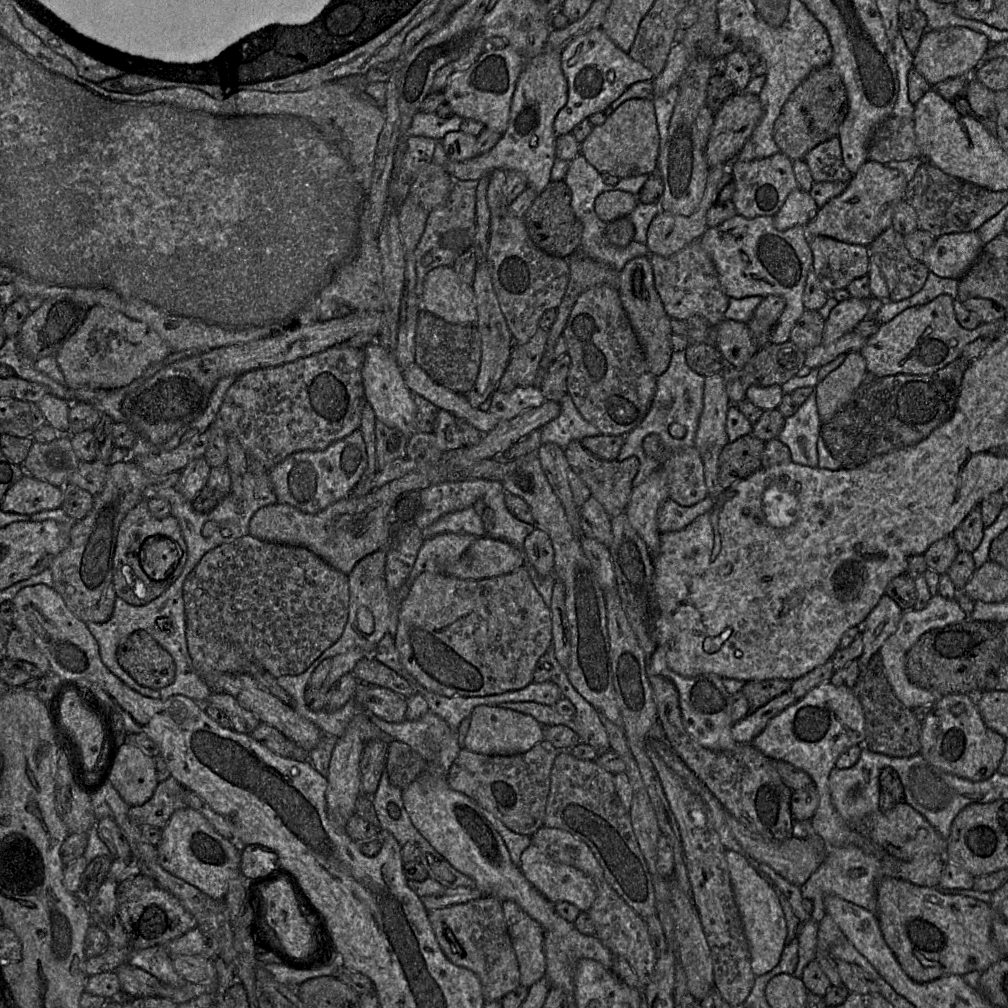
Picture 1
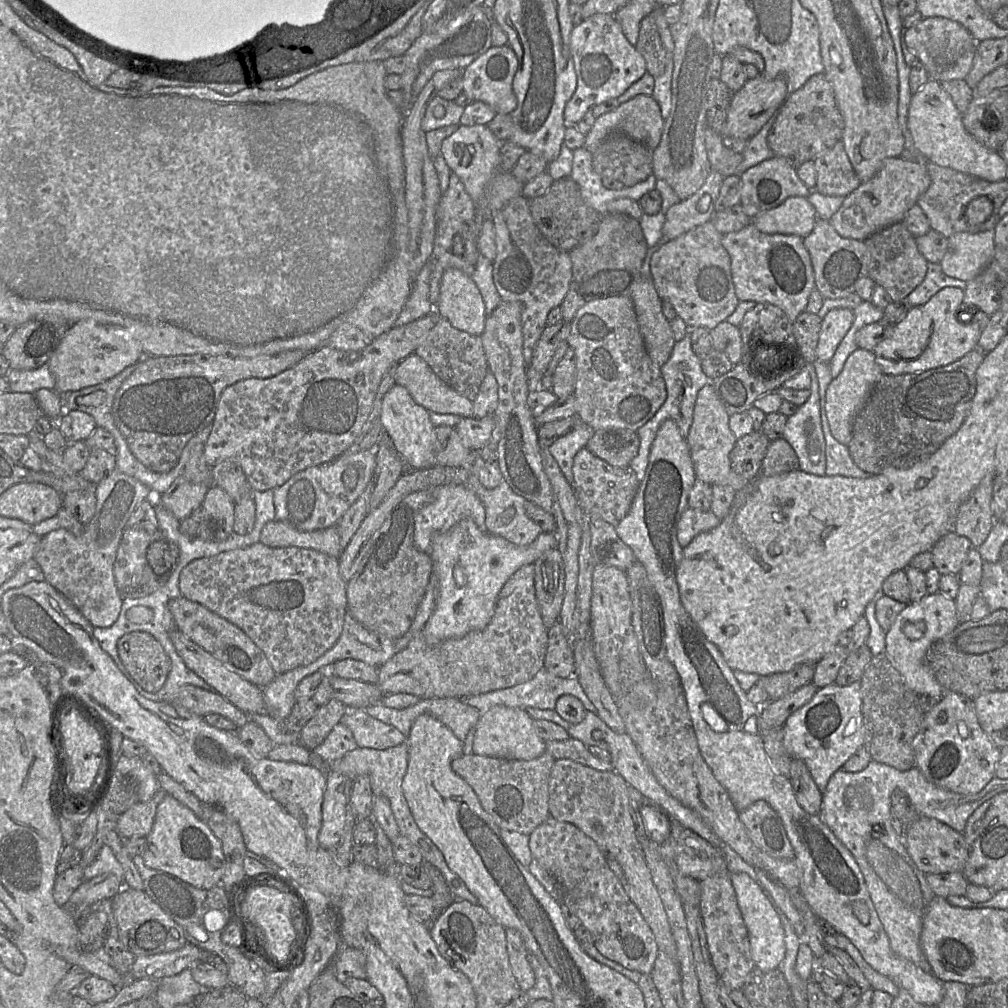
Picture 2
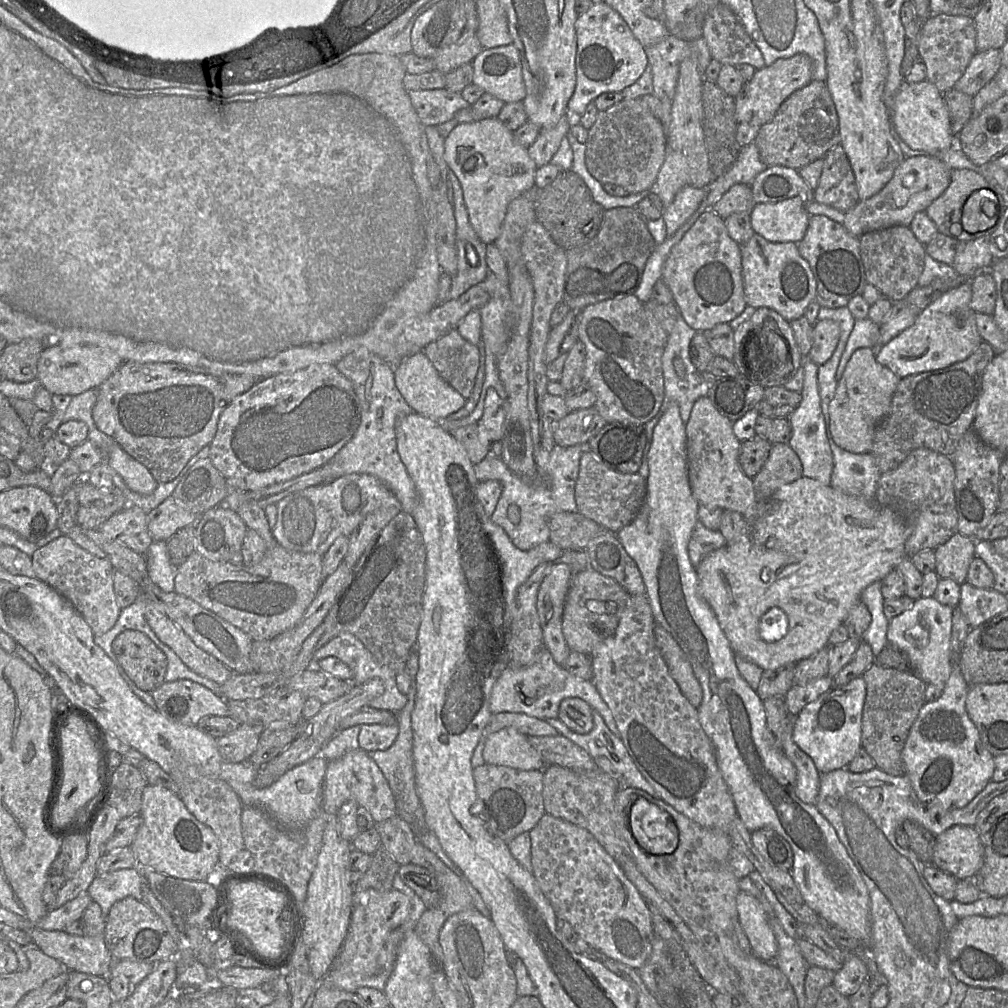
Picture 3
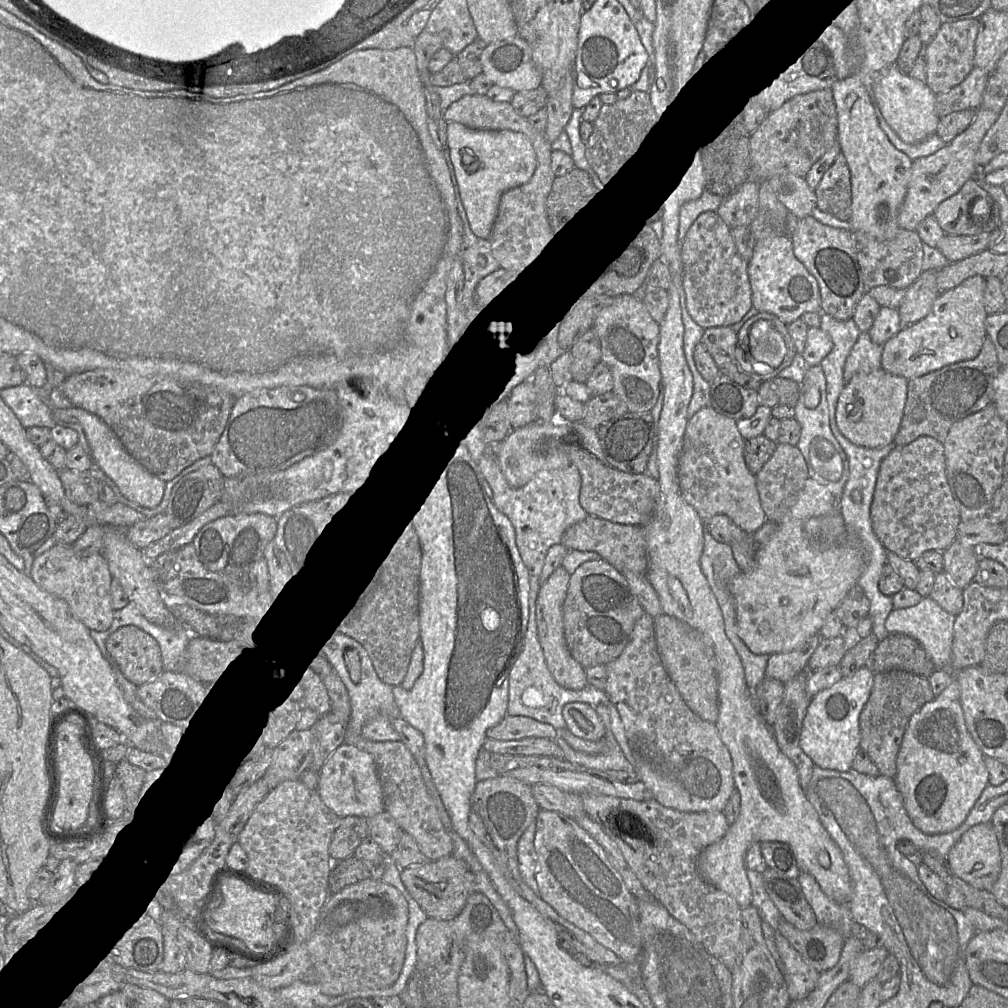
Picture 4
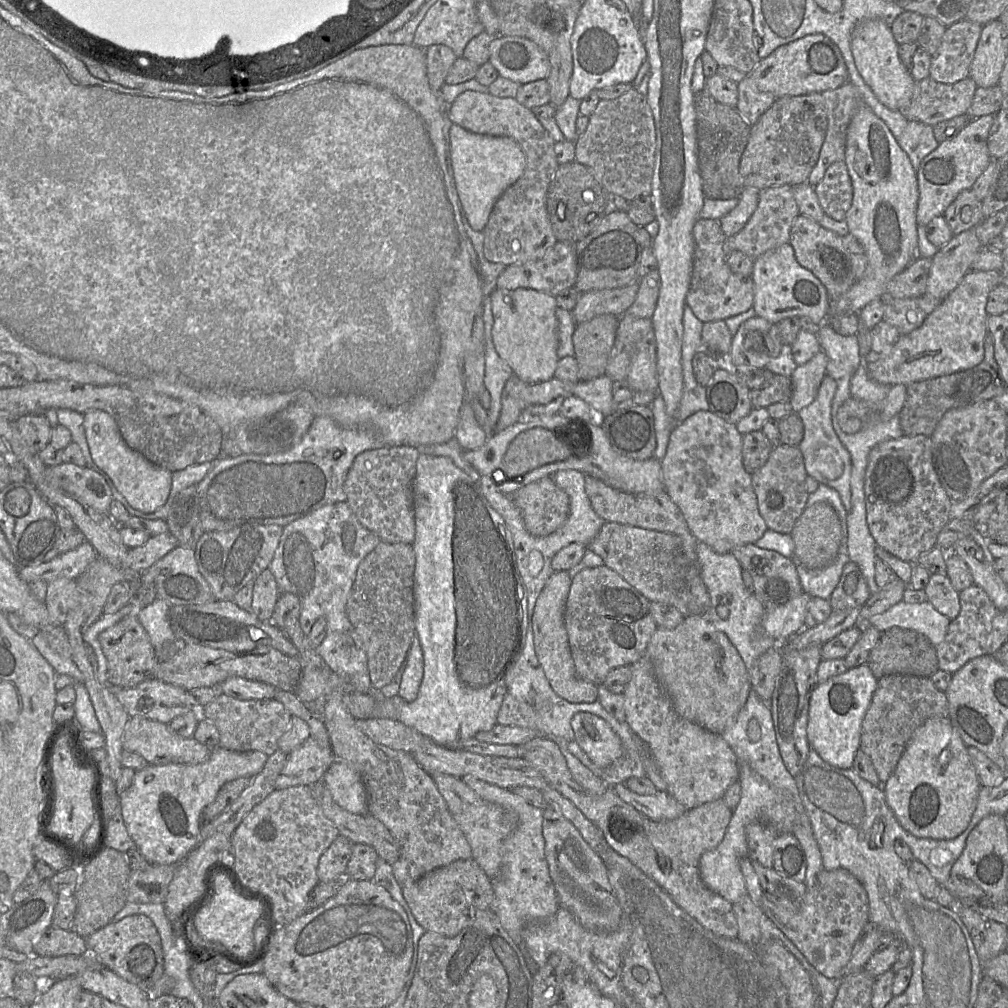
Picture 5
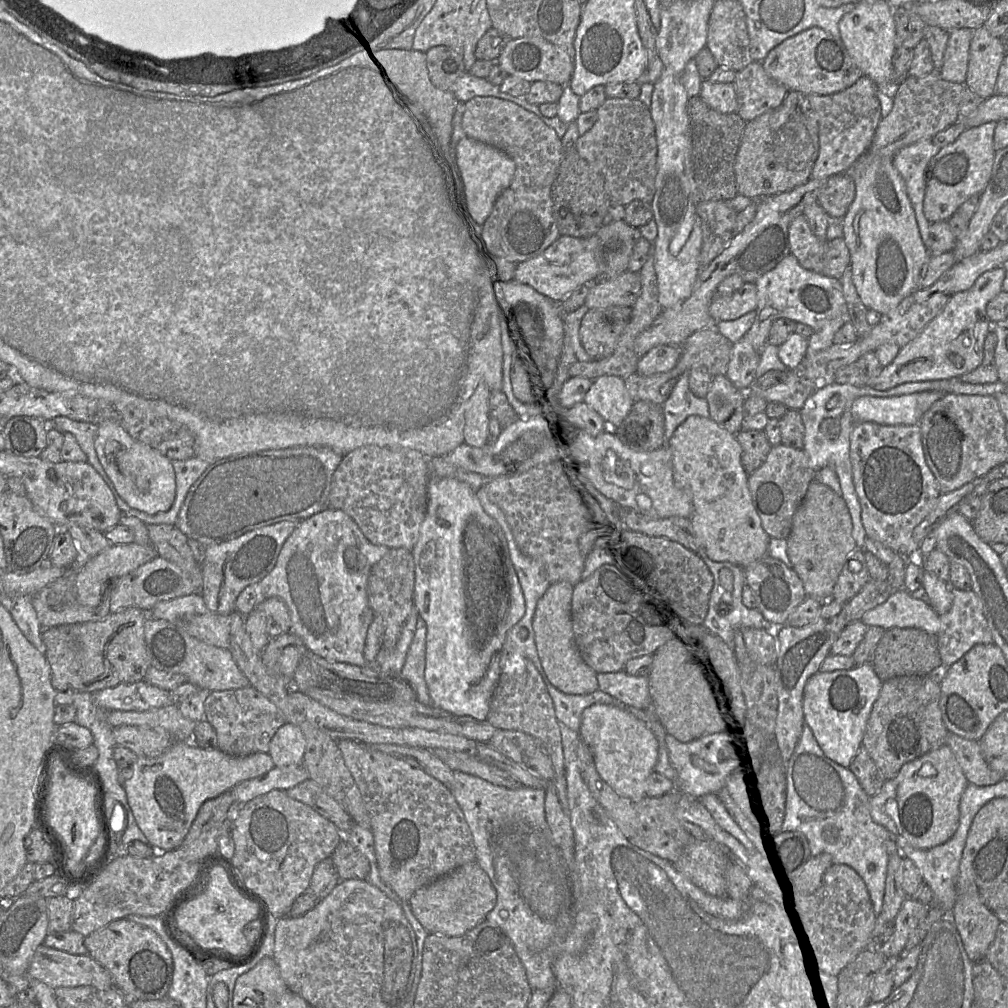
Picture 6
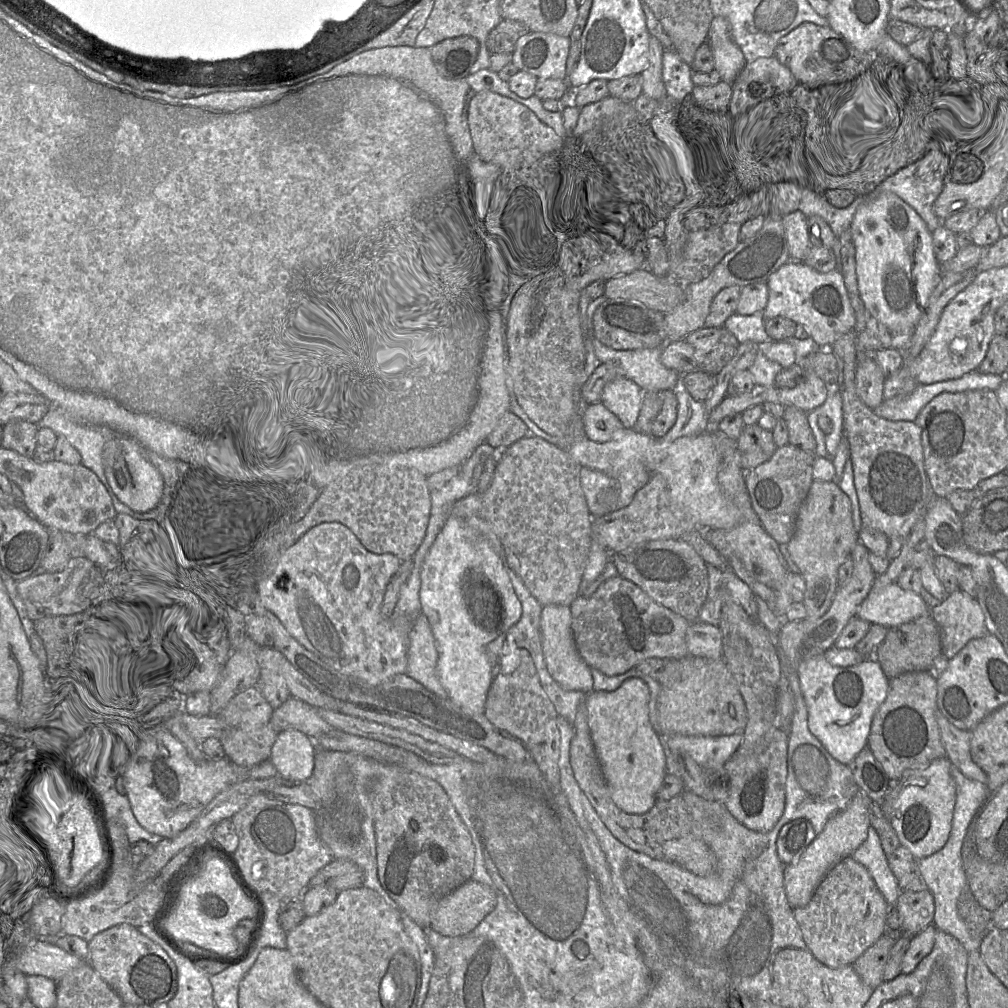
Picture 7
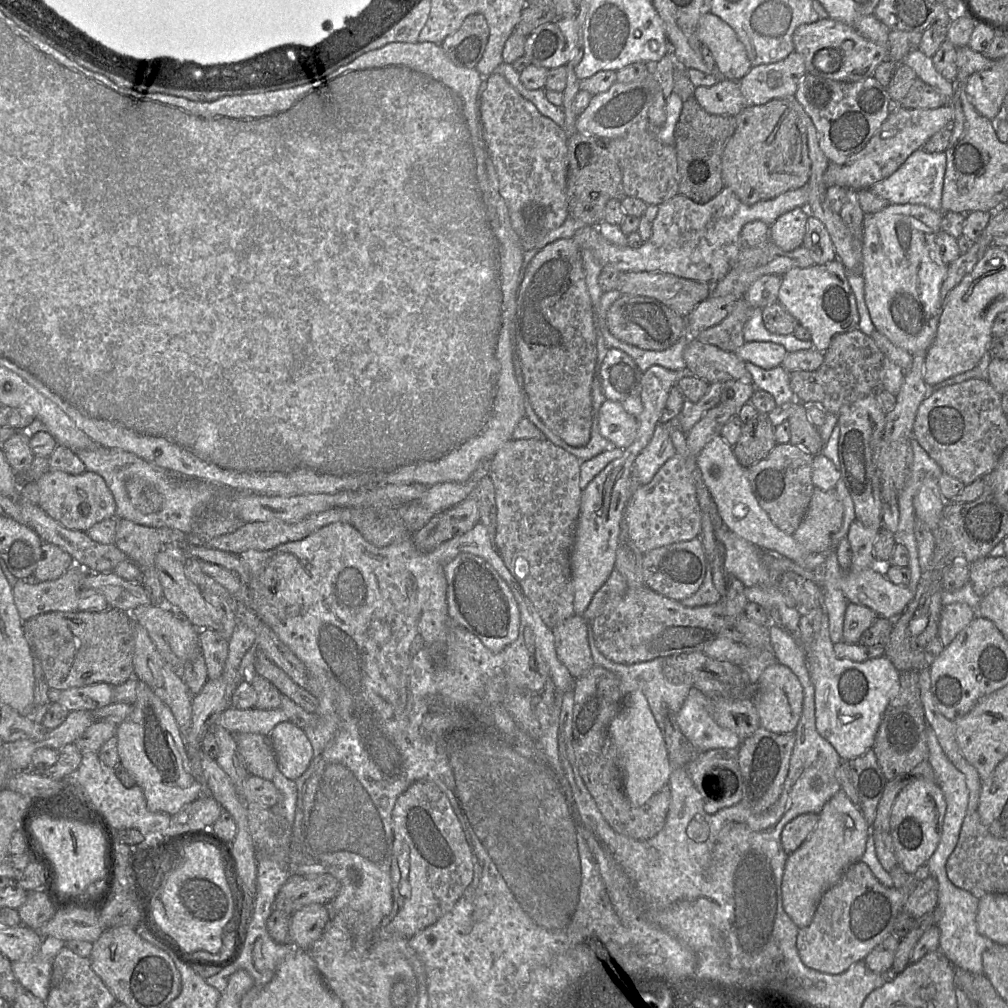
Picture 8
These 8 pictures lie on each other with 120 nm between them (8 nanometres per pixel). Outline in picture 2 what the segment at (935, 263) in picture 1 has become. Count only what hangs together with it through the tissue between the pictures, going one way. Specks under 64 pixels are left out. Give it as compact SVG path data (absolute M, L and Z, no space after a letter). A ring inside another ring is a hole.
M994 229L977 233L957 232L947 240L947 249L939 264L952 278L965 282L973 280L994 256Z

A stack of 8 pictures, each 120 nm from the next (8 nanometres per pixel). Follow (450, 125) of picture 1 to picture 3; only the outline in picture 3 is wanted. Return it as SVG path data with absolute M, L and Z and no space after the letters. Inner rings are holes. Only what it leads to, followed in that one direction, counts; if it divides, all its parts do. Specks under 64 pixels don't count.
M446 88L410 90L408 95L424 126L443 124L459 110L471 106L460 92L450 92Z

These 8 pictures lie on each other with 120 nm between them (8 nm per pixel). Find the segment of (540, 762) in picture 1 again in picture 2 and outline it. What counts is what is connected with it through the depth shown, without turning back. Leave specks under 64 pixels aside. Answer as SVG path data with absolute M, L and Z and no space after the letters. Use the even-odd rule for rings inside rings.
M546 751L533 760L507 760L463 754L452 761L451 767L474 790L482 808L499 828L529 836L550 816L548 784L555 761Z

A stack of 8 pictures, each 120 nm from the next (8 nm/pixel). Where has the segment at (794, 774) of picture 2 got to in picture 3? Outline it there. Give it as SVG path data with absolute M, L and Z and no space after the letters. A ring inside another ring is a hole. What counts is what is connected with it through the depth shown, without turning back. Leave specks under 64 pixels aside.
M788 713L782 735L782 750L797 771L795 793L804 803L815 805L820 788L820 773L812 759L793 741L793 731L797 716Z

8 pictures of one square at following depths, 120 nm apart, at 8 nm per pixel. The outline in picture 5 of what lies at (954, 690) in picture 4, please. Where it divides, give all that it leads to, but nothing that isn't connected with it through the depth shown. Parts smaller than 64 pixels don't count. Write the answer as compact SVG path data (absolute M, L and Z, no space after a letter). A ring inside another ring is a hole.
M943 716L943 717L934 717L934 718L928 719L922 726L920 726L914 732L893 774L885 783L882 783L882 787L885 793L888 806L894 813L900 825L906 831L920 838L931 838L931 839L936 839L936 840L950 840L950 839L953 839L959 836L962 832L965 831L965 829L969 825L971 817L975 811L977 801L978 801L978 794L982 786L978 779L976 770L969 757L968 746L963 742L960 734L958 733L956 728L951 723L949 717Z

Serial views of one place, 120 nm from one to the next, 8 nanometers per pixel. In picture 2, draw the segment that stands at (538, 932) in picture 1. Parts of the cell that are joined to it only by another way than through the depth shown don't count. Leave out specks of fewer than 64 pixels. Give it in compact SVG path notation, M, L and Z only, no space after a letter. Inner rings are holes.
M514 928L505 930L509 963L520 989L524 992L532 988L536 981L529 954L521 934Z

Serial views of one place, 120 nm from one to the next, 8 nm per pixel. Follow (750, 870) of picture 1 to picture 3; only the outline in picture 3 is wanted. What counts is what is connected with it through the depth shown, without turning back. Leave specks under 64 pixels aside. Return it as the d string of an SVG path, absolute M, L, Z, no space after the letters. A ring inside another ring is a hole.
M740 890L736 905L738 919L749 940L752 954L764 962L774 963L778 945L760 901Z

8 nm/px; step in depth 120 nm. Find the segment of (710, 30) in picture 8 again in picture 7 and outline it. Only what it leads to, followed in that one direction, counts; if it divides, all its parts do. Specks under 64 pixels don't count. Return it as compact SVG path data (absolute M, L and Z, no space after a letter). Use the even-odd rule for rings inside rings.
M734 40L709 45L715 59L715 70L721 72L725 80L737 81L748 65L740 47Z

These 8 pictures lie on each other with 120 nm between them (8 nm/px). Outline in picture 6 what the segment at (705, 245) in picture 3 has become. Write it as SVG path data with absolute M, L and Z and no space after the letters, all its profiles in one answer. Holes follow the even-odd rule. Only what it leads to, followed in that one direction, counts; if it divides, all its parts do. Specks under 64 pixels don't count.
M744 283L731 295L715 295L709 306L709 314L713 322L730 321L755 311L756 307L757 287L755 283Z

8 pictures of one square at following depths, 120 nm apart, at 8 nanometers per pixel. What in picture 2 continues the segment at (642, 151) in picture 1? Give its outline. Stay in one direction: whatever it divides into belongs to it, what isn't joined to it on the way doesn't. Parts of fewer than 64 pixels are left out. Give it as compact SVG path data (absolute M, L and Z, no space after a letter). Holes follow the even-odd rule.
M636 95L611 112L598 117L592 129L585 136L584 147L592 153L611 133L620 132L654 150L660 143L664 122L659 104L652 95Z

